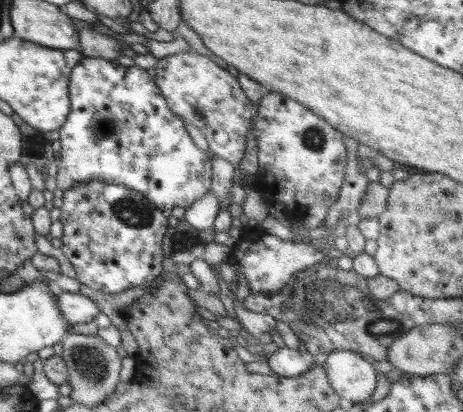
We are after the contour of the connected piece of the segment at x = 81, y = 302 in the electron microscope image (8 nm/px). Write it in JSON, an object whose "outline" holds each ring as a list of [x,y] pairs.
{"outline":[[[58,290],[56,300],[58,308],[67,320],[68,325],[94,321],[94,317],[97,317],[101,312],[93,300],[80,292],[70,293]]]}

